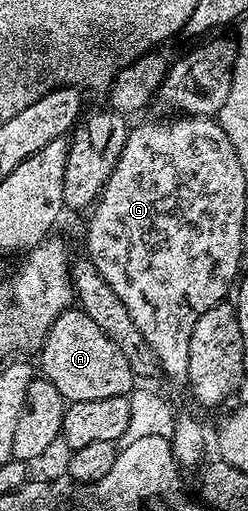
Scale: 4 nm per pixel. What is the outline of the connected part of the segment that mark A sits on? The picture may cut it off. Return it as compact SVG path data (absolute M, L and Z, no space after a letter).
M77 307L64 310L52 323L40 350L41 357L41 376L49 379L67 402L125 397L136 385L136 374L130 369L124 351Z

